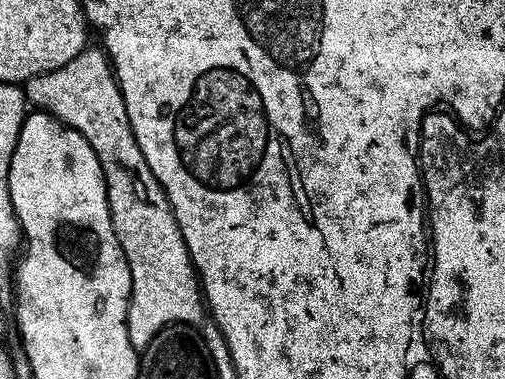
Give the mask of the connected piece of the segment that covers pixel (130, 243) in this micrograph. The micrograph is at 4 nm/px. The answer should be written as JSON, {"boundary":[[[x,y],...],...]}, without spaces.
{"boundary":[[[88,46],[87,50],[73,57],[73,61],[61,65],[61,69],[46,71],[27,80],[25,94],[32,108],[46,111],[54,119],[60,119],[66,127],[72,127],[74,131],[81,133],[81,137],[89,141],[93,153],[97,153],[97,161],[103,170],[103,180],[107,183],[111,228],[115,231],[117,241],[125,253],[125,261],[131,274],[131,300],[127,303],[127,332],[132,345],[136,349],[147,347],[149,341],[163,327],[202,324],[205,319],[205,303],[201,298],[198,274],[191,263],[187,246],[183,244],[175,214],[171,211],[166,194],[153,177],[133,137],[133,129],[129,125],[125,101],[119,82],[115,80],[111,60],[98,46]]]}

